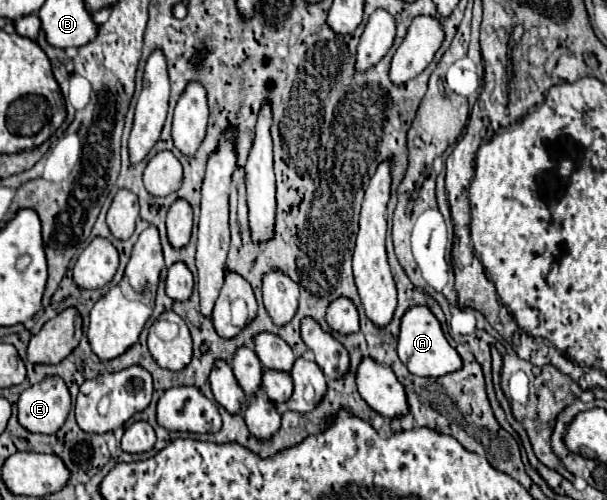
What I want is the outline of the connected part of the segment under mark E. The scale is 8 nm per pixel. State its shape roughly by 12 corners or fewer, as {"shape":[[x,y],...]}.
{"shape":[[49,376],[23,390],[19,424],[53,434],[71,410],[63,378]]}

